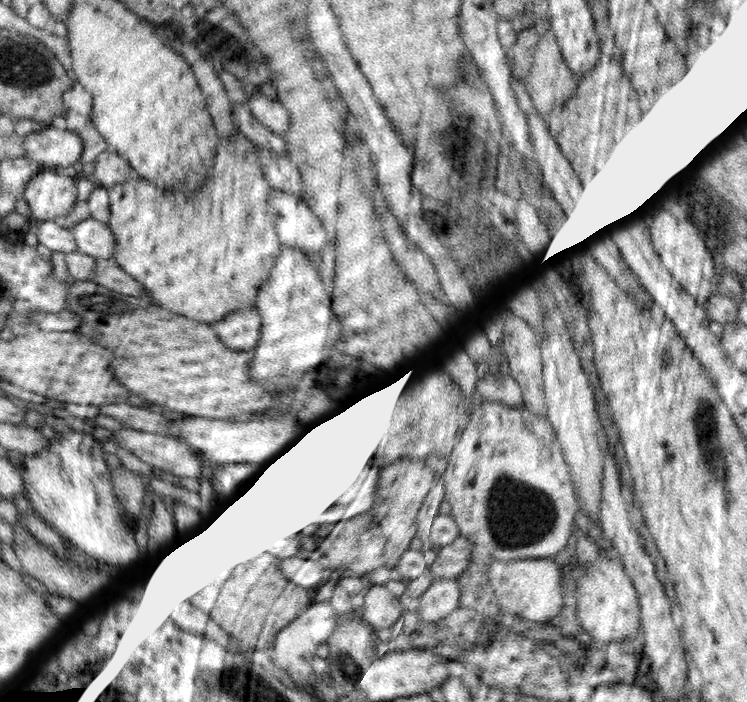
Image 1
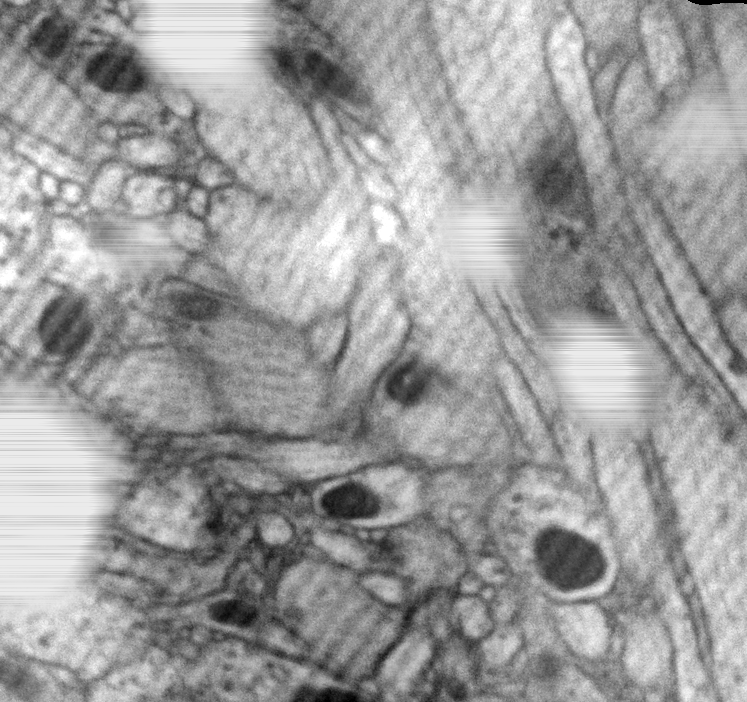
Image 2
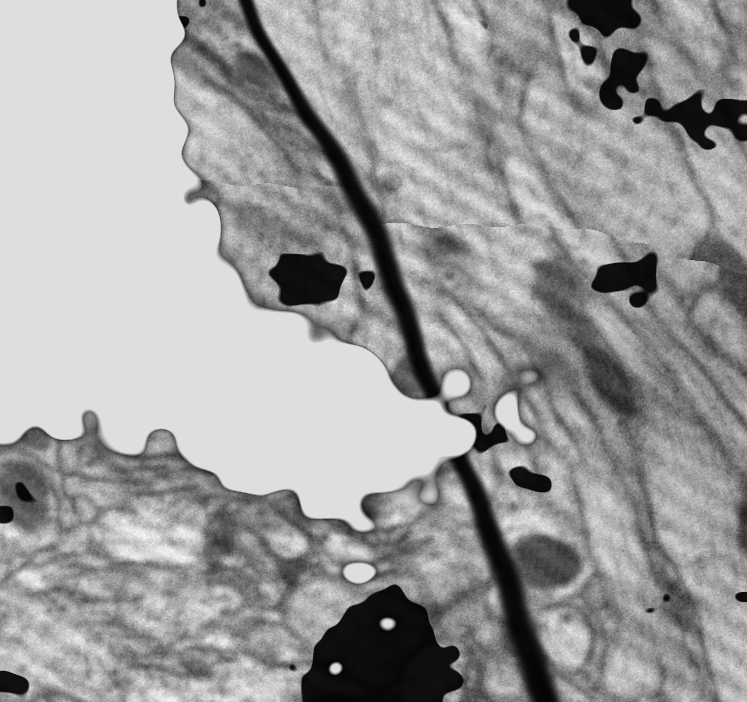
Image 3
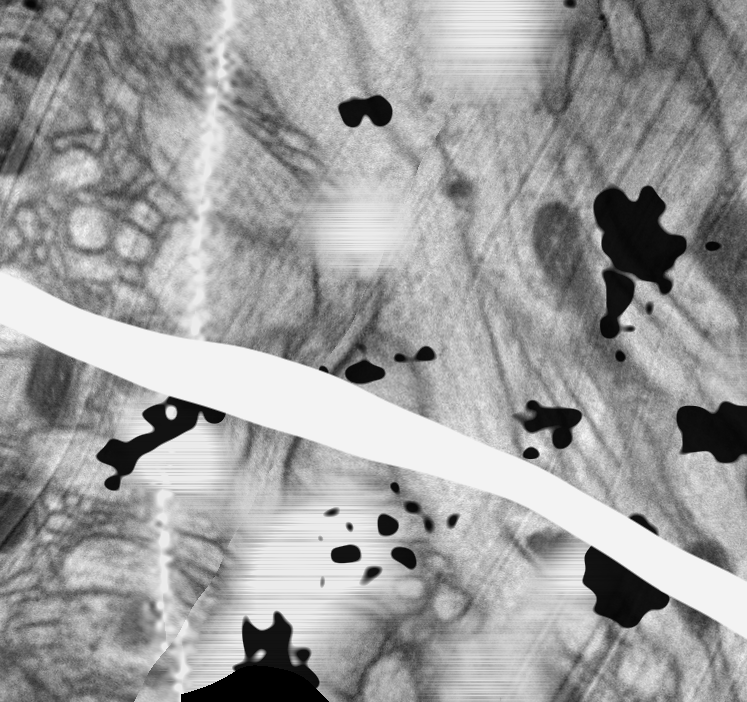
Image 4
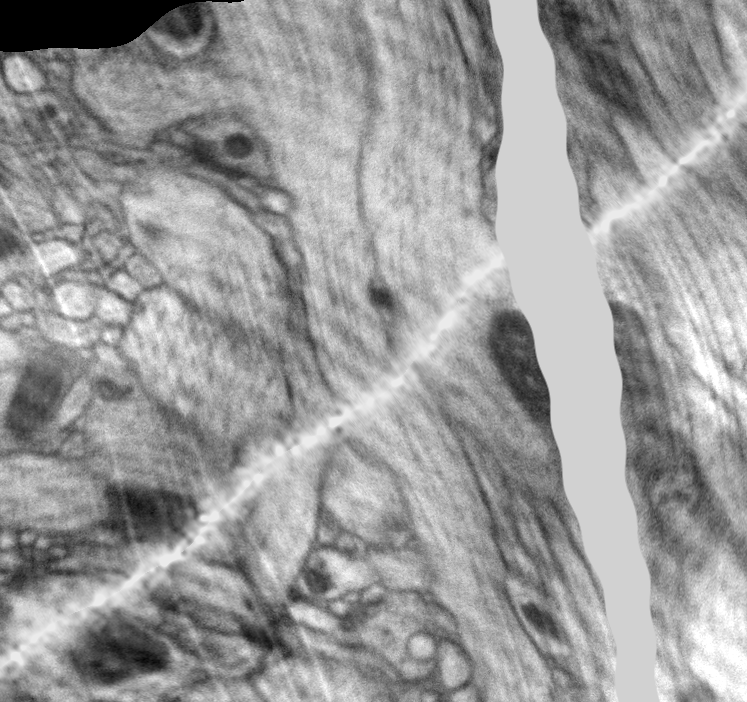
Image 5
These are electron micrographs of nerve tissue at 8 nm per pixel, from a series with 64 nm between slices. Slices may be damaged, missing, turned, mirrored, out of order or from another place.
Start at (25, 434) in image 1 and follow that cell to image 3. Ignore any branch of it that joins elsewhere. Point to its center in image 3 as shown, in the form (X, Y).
(104, 494)

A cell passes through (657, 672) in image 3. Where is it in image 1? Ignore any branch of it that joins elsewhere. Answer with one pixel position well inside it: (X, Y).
(608, 601)

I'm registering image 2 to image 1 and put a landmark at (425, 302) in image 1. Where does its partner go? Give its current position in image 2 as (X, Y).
(481, 304)

